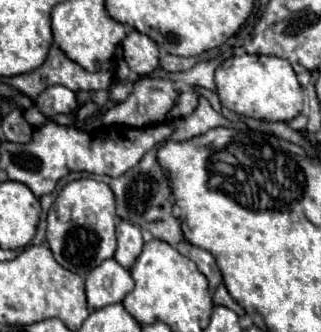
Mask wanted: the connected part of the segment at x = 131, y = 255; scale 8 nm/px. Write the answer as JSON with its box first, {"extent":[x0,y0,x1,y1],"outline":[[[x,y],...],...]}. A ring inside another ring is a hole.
{"extent":[115,220,143,268],"outline":[[[125,220],[119,222],[119,226],[117,226],[117,252],[115,252],[115,260],[123,268],[131,268],[131,264],[137,260],[141,248],[143,248],[143,238],[141,238],[139,226],[135,226],[131,222],[125,222]]]}

